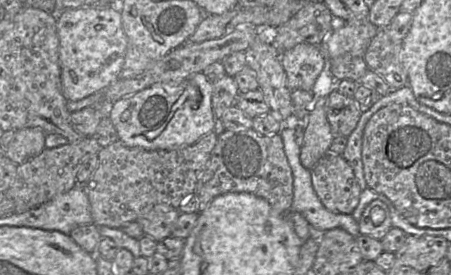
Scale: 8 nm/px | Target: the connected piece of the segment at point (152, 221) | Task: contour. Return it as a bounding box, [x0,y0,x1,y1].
[137,203,180,242]

